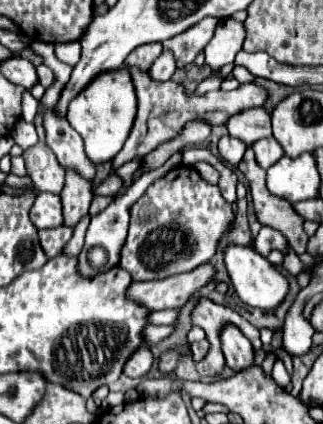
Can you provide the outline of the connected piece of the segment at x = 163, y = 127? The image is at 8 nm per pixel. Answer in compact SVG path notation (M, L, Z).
M130 66L130 74L132 74L132 80L134 80L134 86L136 86L138 114L136 114L132 132L130 132L124 148L112 160L114 170L118 166L122 166L124 162L132 160L132 158L146 156L148 152L152 152L164 140L174 138L184 128L184 124L192 118L204 118L212 126L218 126L218 124L226 124L232 116L242 114L250 108L262 108L268 100L268 92L254 82L252 84L240 84L232 92L216 90L216 92L206 92L204 96L196 96L196 94L188 96L180 84L176 84L172 80L166 80L166 82L154 80L148 70L138 70L138 66Z

